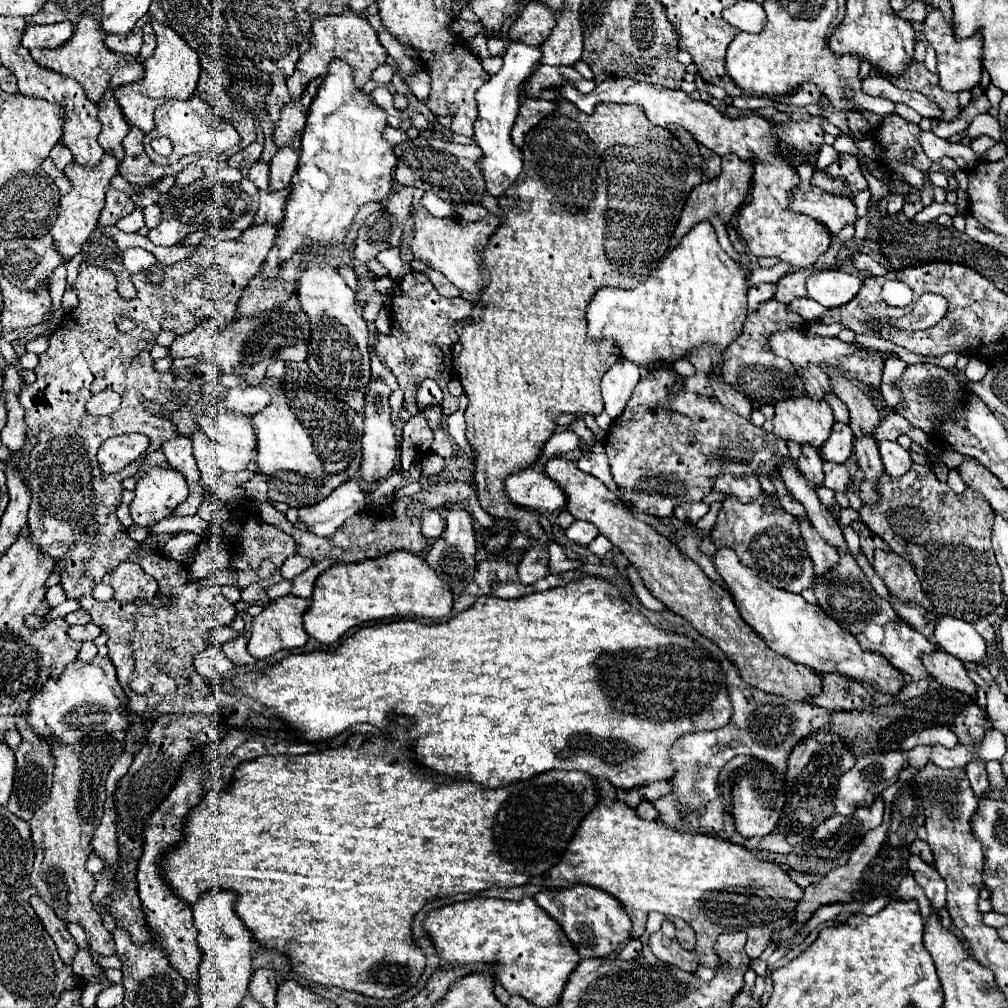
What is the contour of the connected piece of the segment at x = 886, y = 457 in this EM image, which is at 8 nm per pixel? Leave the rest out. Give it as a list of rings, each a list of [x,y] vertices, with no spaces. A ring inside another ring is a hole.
[[[881,440],[879,442],[879,454],[881,454],[883,466],[889,472],[889,476],[901,476],[911,468],[909,452],[903,450],[897,442]]]

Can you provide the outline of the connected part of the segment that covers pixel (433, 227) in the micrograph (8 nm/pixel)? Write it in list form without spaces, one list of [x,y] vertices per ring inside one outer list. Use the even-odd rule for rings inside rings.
[[[421,204],[415,212],[415,236],[411,242],[413,258],[427,262],[431,268],[443,272],[449,282],[453,282],[459,290],[465,292],[481,292],[487,284],[487,272],[479,260],[479,248],[485,246],[491,230],[495,230],[499,218],[495,214],[487,214],[483,220],[469,222],[463,218],[435,218]]]

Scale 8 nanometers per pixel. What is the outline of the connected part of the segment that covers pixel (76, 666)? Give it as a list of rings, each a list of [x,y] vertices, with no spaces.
[[[97,654],[91,662],[75,660],[67,664],[57,680],[49,680],[31,700],[27,724],[39,738],[71,744],[91,732],[127,730],[133,718],[135,716],[127,710],[127,696],[117,682],[111,660]]]

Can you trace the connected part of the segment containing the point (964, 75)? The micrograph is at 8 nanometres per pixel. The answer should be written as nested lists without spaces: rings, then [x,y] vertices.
[[[927,6],[929,16],[923,24],[923,34],[929,44],[933,44],[937,52],[937,72],[939,72],[939,86],[949,92],[971,90],[981,80],[981,54],[983,54],[983,36],[977,32],[975,36],[959,40],[953,30],[953,22],[947,22],[939,8]]]

